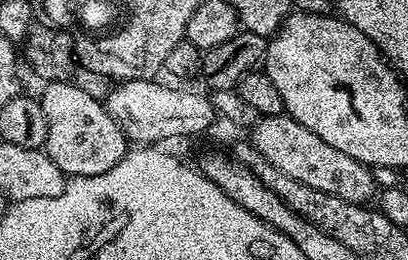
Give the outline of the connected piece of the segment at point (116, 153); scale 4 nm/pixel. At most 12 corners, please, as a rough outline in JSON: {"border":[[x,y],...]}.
{"border":[[49,82],[43,150],[68,177],[101,175],[129,143],[100,99]]}

